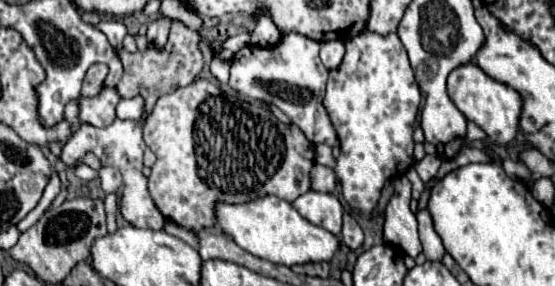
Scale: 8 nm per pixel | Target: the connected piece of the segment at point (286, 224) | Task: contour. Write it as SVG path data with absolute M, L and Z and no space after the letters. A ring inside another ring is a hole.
M265 195L251 203L215 203L215 221L217 227L221 227L223 233L229 235L241 249L287 267L329 261L339 249L339 239L335 235L309 223L291 207L289 201L275 195Z

